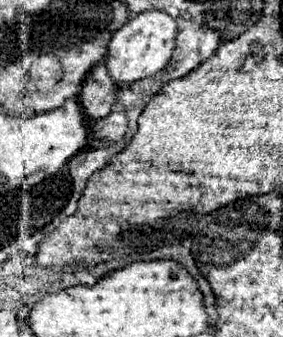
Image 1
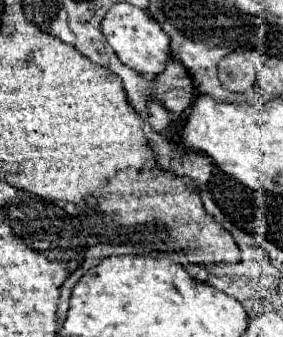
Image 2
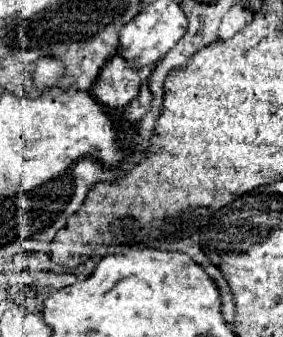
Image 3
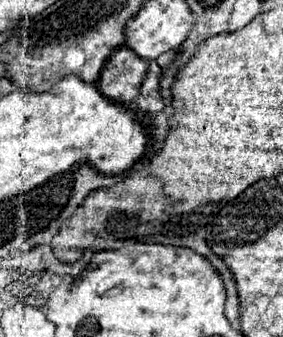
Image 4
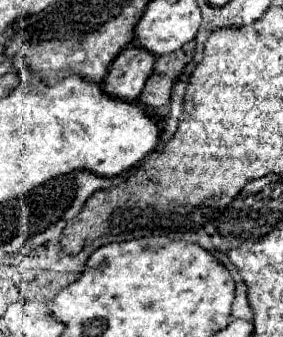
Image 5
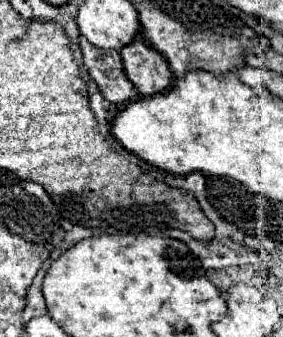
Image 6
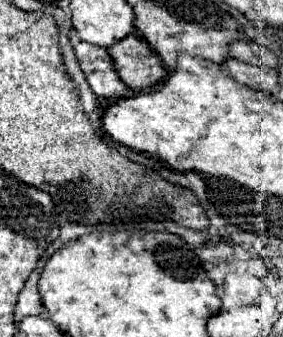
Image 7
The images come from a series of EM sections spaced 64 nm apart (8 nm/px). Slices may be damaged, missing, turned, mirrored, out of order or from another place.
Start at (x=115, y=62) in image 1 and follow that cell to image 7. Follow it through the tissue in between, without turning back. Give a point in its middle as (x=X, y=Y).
(x=99, y=15)

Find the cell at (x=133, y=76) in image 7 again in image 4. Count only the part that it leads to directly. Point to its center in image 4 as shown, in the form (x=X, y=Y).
(x=120, y=80)

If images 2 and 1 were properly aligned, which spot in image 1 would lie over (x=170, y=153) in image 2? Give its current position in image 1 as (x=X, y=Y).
(x=110, y=155)

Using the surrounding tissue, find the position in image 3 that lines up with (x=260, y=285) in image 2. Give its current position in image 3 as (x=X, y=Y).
(x=22, y=285)

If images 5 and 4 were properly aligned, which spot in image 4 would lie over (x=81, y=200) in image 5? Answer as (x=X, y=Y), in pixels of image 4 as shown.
(x=79, y=201)

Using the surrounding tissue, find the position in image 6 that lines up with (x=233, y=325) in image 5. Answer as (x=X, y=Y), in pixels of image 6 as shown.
(x=49, y=325)

